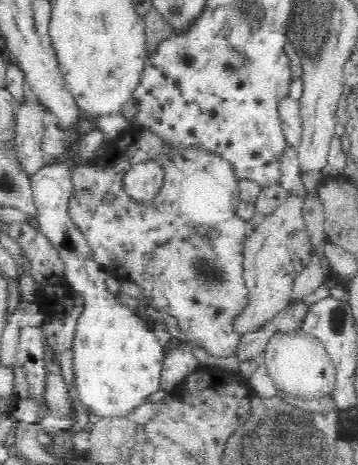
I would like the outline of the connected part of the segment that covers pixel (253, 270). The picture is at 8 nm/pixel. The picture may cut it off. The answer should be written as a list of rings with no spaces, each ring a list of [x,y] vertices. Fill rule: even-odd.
[[[289,195],[279,209],[265,216],[245,239],[242,279],[246,288],[246,303],[231,321],[232,331],[239,336],[261,330],[288,308],[293,280],[312,255],[313,245],[301,218],[300,206],[300,197]]]

